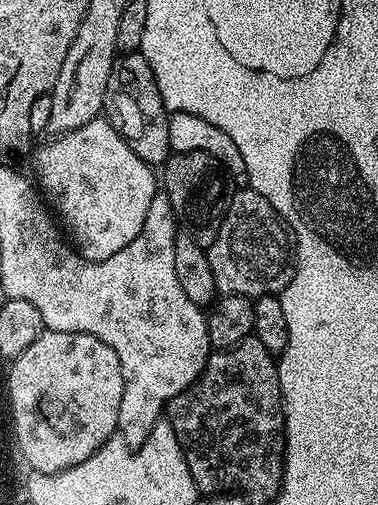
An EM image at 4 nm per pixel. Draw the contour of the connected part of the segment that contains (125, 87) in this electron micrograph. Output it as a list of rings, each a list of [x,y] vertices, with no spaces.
[[[142,52],[116,56],[113,71],[109,71],[109,87],[105,87],[103,104],[106,120],[122,135],[125,143],[146,165],[159,167],[171,156],[169,143],[169,110],[161,99],[153,67],[143,58]]]

